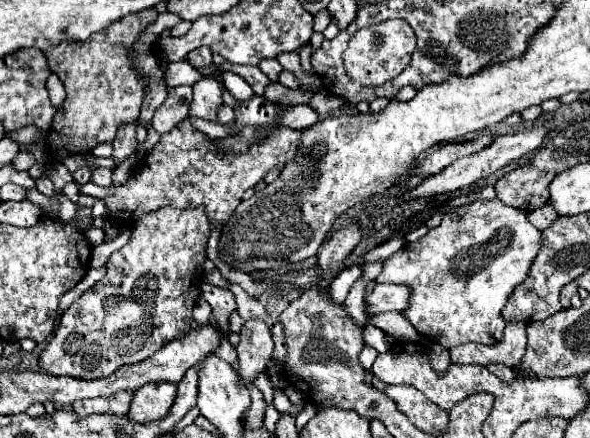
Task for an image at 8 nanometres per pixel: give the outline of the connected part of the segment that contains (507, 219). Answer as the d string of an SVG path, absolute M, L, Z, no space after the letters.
M498 198L474 200L456 208L452 214L446 214L440 226L428 230L424 238L406 244L392 258L388 258L376 282L404 284L412 290L408 308L402 312L402 316L416 328L420 336L428 338L430 342L438 342L446 350L466 342L492 346L502 340L502 330L506 324L500 312L514 286L526 280L526 270L530 268L530 262L534 262L534 254L538 254L540 244L542 232L528 222L526 212L506 206Z

